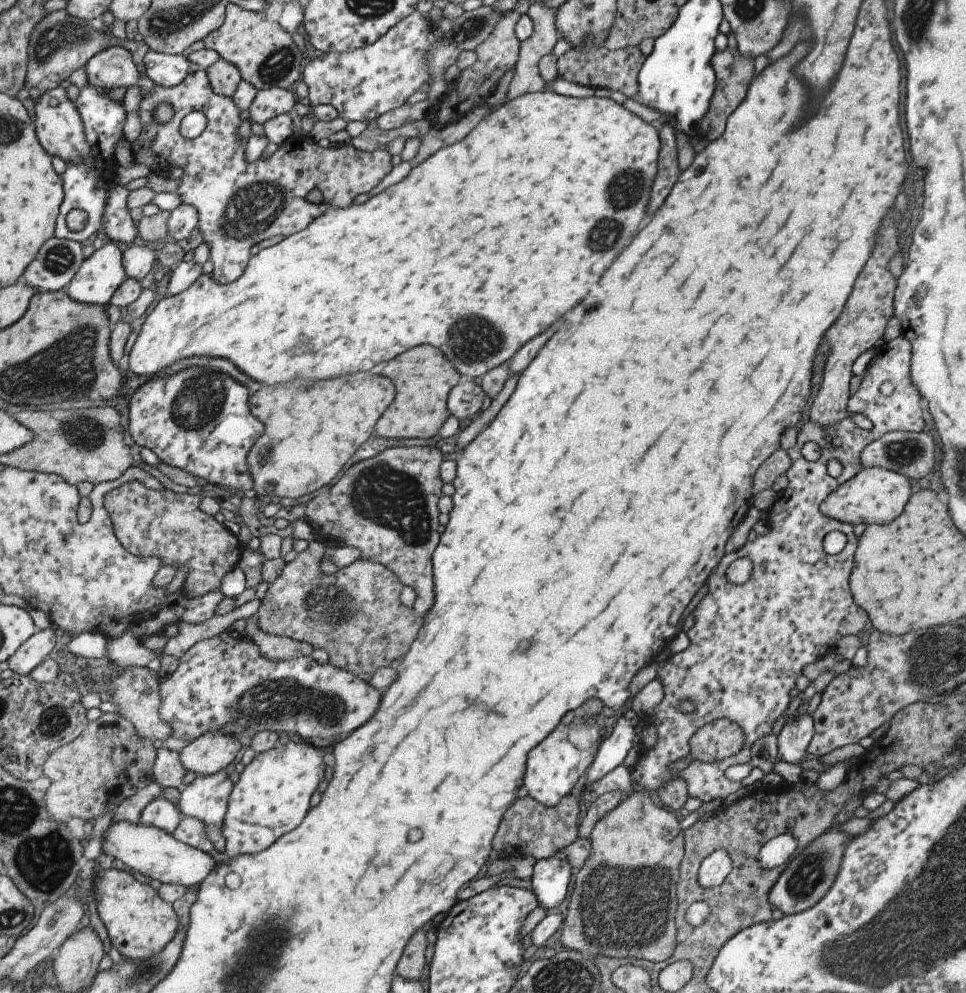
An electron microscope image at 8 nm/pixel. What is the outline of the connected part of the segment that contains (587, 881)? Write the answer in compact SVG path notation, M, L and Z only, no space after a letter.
M637 786L618 806L598 819L588 837L590 854L576 875L568 913L562 924L561 941L566 948L580 951L592 960L598 955L654 962L670 958L677 945L677 884L679 866L685 853L685 831L680 823L681 818L676 813L654 804L648 791Z

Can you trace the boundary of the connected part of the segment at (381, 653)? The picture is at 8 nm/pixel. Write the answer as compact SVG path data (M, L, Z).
M316 540L285 564L279 577L268 587L258 610L257 628L267 635L290 637L295 641L310 643L318 650L325 650L330 662L339 669L348 671L358 678L370 678L382 667L390 667L394 660L410 650L418 630L422 628L422 616L414 606L408 607L400 600L403 584L382 563L358 559L339 569L335 574L325 574L320 569L325 547Z

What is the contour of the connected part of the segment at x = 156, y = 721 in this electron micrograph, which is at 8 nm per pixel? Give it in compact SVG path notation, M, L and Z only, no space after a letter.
M122 667L123 669L115 676L110 677L106 682L106 691L109 692L109 700L115 704L126 720L129 720L140 736L150 739L152 742L156 739L166 740L173 736L173 726L166 722L159 713L161 705L161 694L159 686L165 676L162 673L158 675L148 667Z

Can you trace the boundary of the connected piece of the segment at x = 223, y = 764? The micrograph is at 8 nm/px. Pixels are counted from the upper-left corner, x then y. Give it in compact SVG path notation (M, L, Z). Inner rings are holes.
M220 729L202 733L186 745L180 752L180 760L188 770L201 777L226 769L231 762L236 762L236 754L243 744L238 737Z

